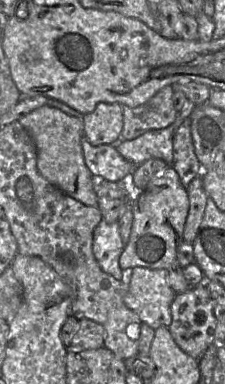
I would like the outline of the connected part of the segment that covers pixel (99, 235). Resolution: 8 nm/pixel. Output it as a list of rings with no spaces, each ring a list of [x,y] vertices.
[[[101,219],[93,231],[92,251],[101,269],[118,280],[122,279],[123,275],[122,269],[119,266],[119,258],[124,246],[118,222],[108,223]]]

